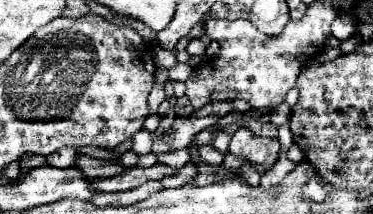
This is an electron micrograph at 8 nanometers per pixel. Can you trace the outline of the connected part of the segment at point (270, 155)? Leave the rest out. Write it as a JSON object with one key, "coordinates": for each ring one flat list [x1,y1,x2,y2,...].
{"coordinates":[[243,127,235,131,235,135,231,137,231,145,229,145,231,155,245,159,247,163,261,165,265,169,271,169,275,165,279,151,281,151,279,139,257,137,249,129,243,129]]}

